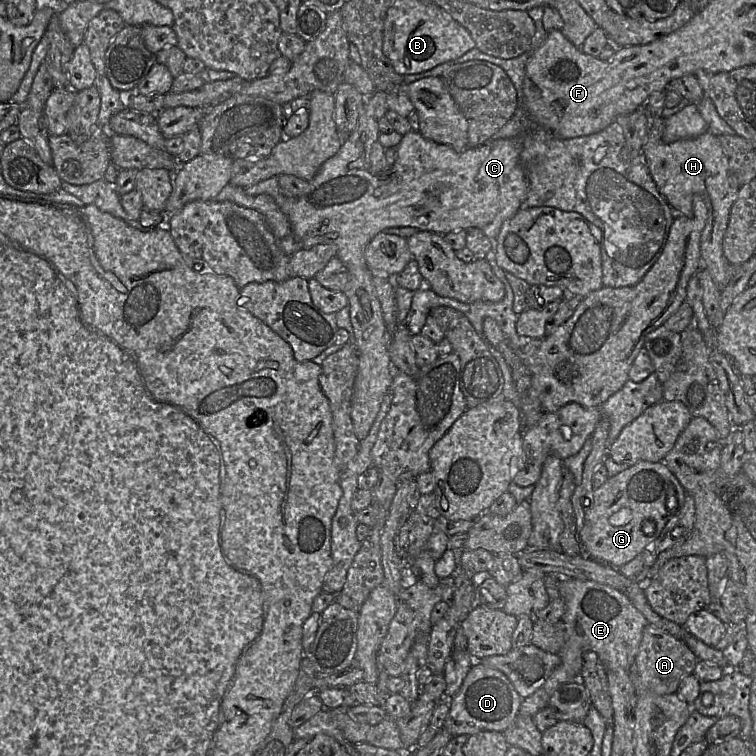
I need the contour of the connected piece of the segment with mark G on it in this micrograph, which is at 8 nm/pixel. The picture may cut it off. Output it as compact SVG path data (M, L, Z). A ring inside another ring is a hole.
M640 461L609 477L599 488L593 490L592 496L592 504L585 511L585 523L578 535L583 553L619 570L652 545L669 519L682 508L686 491L663 462ZM648 520L655 523L655 532L651 534L642 530L643 523Z

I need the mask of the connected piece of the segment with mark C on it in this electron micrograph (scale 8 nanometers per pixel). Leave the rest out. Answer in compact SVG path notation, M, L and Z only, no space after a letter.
M364 96L364 111L359 117L356 128L347 138L343 138L339 151L325 161L309 181L306 193L299 197L286 197L280 191L278 176L244 188L248 195L266 194L274 199L279 209L288 218L300 249L309 249L318 244L335 245L336 257L348 270L349 281L343 292L348 299L354 346L359 361L351 398L350 416L355 436L359 441L368 435L384 396L389 393L394 375L388 353L389 333L373 286L373 273L364 258L368 243L378 233L395 227L413 227L440 235L478 228L495 242L503 223L520 209L529 189L526 171L520 159L522 137L489 140L482 145L456 152L449 145L436 143L424 138L420 131L411 130L402 136L402 140L396 147L397 159L393 167L380 175L373 175L370 172L371 148L378 140L380 131L378 121L365 113L367 98Z

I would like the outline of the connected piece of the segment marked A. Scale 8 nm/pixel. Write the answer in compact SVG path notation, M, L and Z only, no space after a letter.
M648 624L643 630L639 650L629 669L629 675L638 692L651 691L658 695L675 694L681 680L693 674L697 662L697 657L682 639Z

